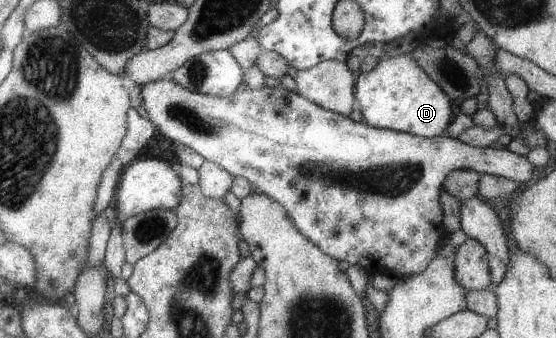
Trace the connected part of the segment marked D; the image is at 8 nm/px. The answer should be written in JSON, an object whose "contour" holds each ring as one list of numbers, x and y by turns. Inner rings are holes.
{"contour":[[408,54,379,59,378,63,367,72,356,73,354,99,360,105,359,110,366,125,386,128,397,132,409,133,425,138,438,137,446,130,452,118,450,99,429,77,410,59]]}

